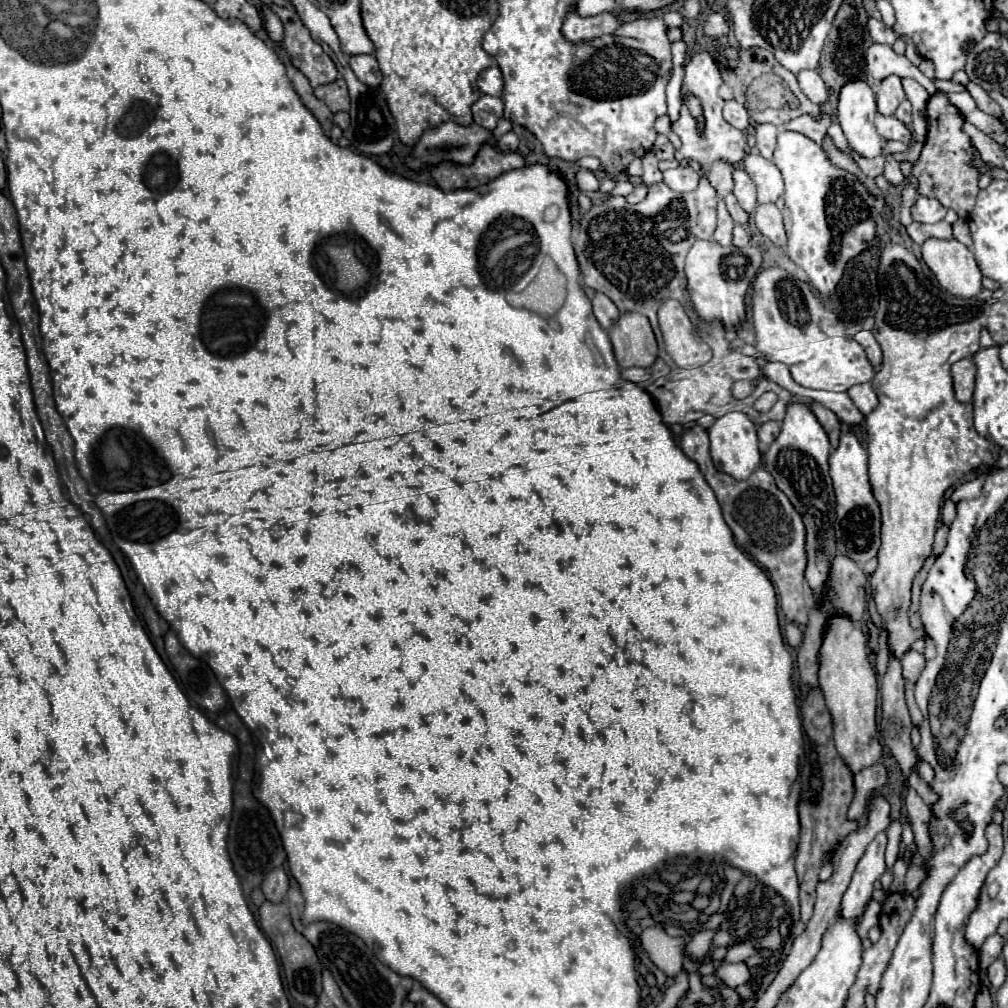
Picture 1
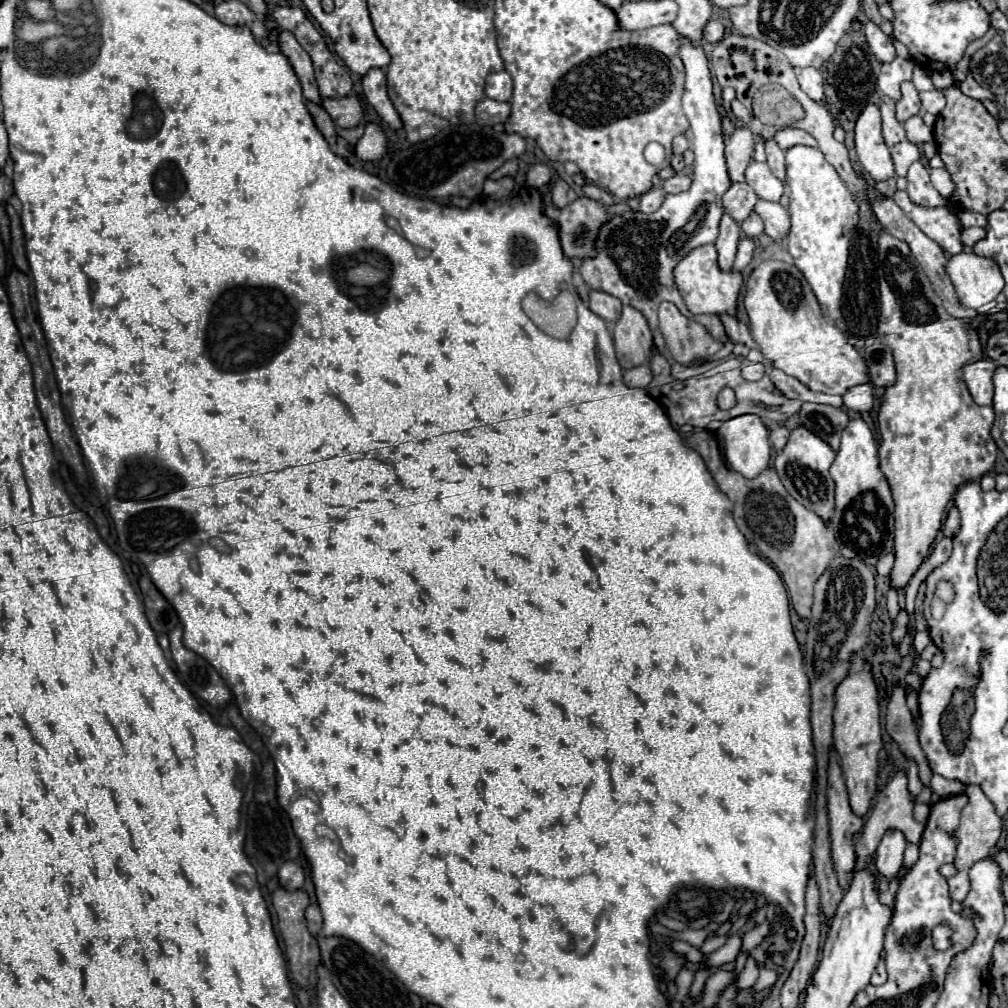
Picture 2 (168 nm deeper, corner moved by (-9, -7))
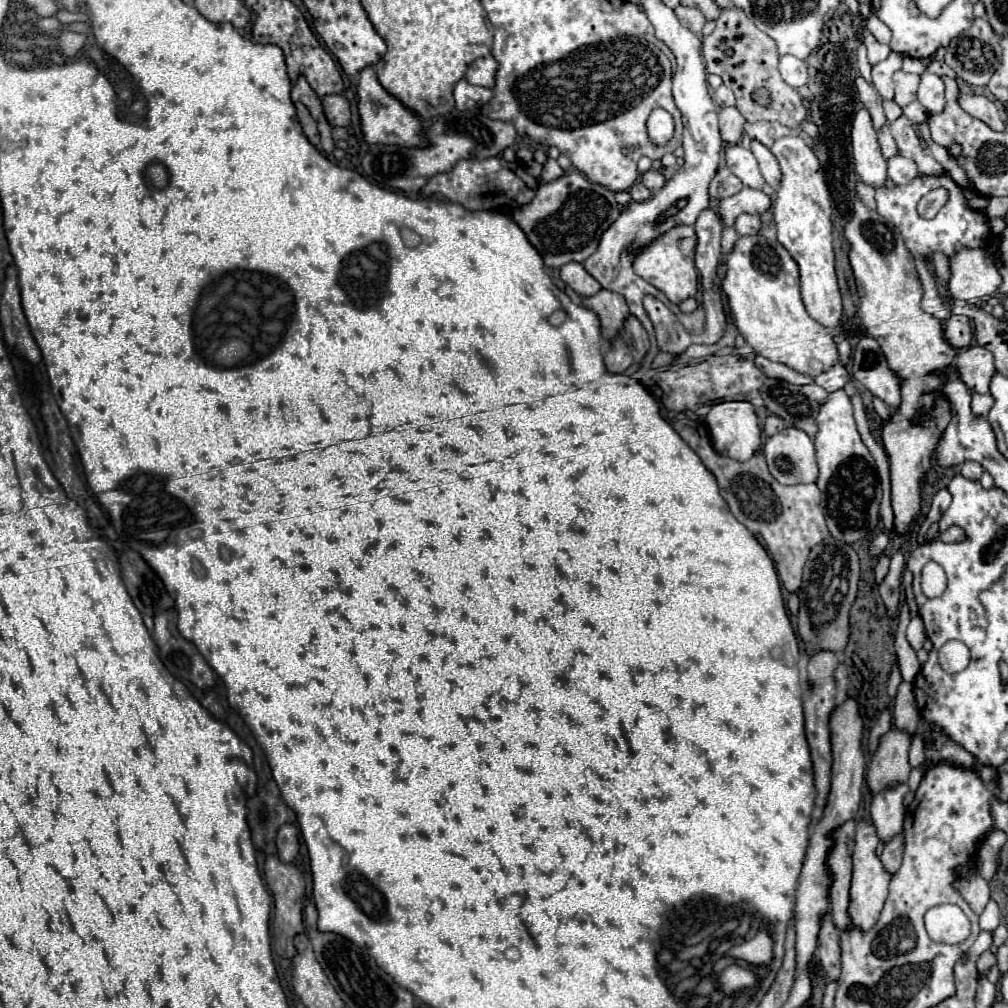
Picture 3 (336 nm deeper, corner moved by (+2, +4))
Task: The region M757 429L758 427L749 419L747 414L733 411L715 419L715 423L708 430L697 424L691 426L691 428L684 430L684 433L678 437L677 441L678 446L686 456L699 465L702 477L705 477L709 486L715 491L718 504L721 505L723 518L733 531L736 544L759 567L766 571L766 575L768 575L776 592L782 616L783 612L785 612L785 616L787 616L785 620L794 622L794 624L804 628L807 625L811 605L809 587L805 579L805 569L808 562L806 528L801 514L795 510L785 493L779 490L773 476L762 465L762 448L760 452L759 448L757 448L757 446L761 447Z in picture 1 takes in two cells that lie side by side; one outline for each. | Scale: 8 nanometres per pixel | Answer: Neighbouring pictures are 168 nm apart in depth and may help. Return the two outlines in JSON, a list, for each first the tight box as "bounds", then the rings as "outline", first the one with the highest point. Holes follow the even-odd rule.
[{"bounds":[707,411,763,480],"outline":[[[733,411],[715,419],[715,423],[707,430],[709,436],[709,453],[715,467],[735,477],[735,480],[747,480],[757,467],[763,464],[761,443],[757,434],[758,427],[743,412]]]},{"bounds":[678,424,811,628],"outline":[[[695,424],[678,437],[678,446],[699,465],[702,477],[705,477],[715,491],[723,518],[733,531],[736,544],[766,571],[776,592],[782,616],[785,612],[785,620],[804,628],[809,617],[811,596],[805,579],[808,556],[803,517],[795,510],[785,493],[779,490],[765,466],[757,467],[747,480],[735,480],[735,477],[717,469],[709,453],[710,441],[707,433],[705,428]]]}]

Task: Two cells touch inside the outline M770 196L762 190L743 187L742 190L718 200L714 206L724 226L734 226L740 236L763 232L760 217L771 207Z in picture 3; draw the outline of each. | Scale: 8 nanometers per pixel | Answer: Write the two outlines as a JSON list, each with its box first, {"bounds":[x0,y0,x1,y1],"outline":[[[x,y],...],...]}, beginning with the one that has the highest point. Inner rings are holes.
[{"bounds":[714,187,771,226],"outline":[[[743,187],[737,194],[718,200],[714,208],[724,226],[734,226],[734,221],[741,214],[761,217],[771,207],[769,197],[762,190]]]},{"bounds":[734,214,764,236],"outline":[[[741,214],[737,220],[734,221],[734,228],[737,229],[737,233],[740,236],[743,235],[754,235],[763,232],[761,229],[764,228],[764,224],[762,224],[760,217],[756,217],[751,214]]]}]

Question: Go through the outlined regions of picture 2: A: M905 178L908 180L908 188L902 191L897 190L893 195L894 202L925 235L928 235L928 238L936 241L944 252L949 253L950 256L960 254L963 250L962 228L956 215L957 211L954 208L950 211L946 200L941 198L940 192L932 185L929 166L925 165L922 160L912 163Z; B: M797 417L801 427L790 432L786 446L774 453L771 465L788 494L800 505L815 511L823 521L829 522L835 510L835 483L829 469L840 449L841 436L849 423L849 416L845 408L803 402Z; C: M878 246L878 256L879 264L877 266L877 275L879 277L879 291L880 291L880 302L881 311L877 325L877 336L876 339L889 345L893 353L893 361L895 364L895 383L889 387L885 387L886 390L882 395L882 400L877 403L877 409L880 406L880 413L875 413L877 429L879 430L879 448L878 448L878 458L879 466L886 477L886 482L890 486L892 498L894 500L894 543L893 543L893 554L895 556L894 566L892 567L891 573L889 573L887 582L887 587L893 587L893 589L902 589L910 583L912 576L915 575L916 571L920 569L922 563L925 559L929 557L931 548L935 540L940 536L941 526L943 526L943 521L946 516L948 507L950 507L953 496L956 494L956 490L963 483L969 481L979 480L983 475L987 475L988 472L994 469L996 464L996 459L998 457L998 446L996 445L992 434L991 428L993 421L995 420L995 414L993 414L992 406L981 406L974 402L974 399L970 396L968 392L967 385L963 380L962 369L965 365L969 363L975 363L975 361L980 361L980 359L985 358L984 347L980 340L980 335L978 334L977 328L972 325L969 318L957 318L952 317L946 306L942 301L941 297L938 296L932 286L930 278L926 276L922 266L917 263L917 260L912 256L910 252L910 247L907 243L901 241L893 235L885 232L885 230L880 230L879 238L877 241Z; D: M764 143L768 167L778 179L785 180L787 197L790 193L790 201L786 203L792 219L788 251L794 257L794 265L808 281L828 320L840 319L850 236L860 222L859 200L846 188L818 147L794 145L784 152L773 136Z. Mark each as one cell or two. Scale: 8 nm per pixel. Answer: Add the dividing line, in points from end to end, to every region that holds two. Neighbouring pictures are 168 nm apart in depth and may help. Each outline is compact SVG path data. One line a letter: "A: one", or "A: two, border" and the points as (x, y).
A: two, border (904, 190), (916, 204), (930, 207), (946, 206)
B: two, border (801, 426), (803, 425), (817, 434), (835, 452)
C: one
D: two, border (785, 152), (784, 166), (785, 179)

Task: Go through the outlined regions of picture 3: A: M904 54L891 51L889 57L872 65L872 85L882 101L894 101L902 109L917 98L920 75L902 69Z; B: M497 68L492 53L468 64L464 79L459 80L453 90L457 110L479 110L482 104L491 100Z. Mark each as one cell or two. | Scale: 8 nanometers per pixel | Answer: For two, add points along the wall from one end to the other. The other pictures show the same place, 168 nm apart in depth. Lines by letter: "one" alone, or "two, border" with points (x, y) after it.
A: two, border (901, 69), (898, 69), (891, 76), (893, 100)
B: two, border (464, 79), (475, 85), (491, 89)

